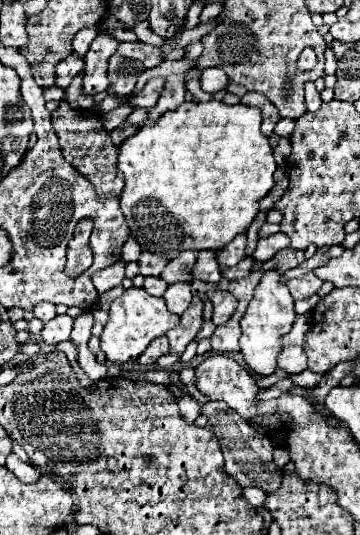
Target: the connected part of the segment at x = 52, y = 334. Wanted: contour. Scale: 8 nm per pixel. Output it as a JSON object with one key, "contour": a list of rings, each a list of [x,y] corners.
{"contour":[[[57,315],[49,323],[45,323],[41,337],[47,345],[57,345],[61,341],[67,341],[73,329],[73,319],[69,315]]]}

